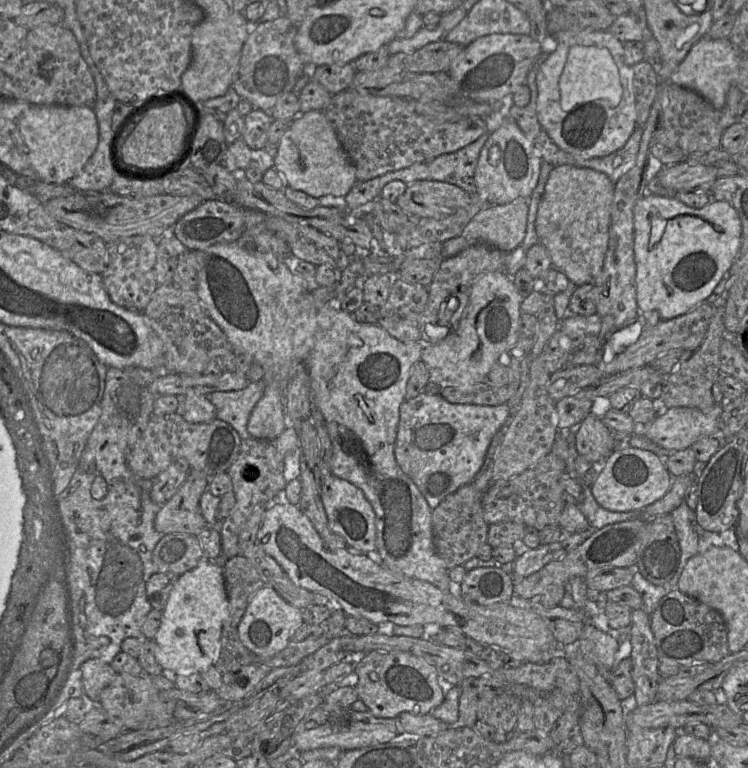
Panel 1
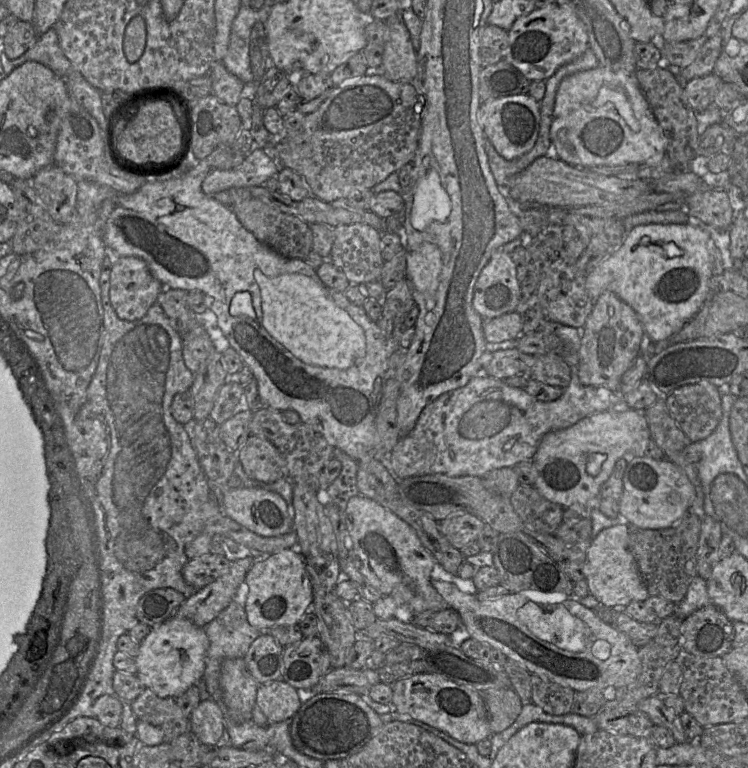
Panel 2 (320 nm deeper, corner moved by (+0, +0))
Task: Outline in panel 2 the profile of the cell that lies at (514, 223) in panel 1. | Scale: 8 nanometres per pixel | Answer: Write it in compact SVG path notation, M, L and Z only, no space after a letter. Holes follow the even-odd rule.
M603 66L562 79L550 128L552 153L575 167L628 163L657 165L667 155L667 139L634 75Z

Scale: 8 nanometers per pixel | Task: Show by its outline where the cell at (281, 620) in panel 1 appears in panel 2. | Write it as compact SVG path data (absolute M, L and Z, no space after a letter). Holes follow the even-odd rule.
M296 547L272 553L267 559L253 563L245 582L248 594L245 611L248 622L258 630L299 624L306 612L311 611L313 589L302 554Z

